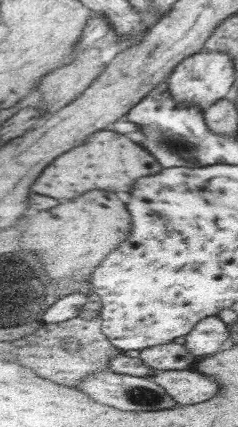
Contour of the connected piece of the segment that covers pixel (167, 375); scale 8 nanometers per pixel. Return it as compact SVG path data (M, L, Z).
M195 369L157 370L153 378L164 386L181 406L210 401L222 392L220 382Z

